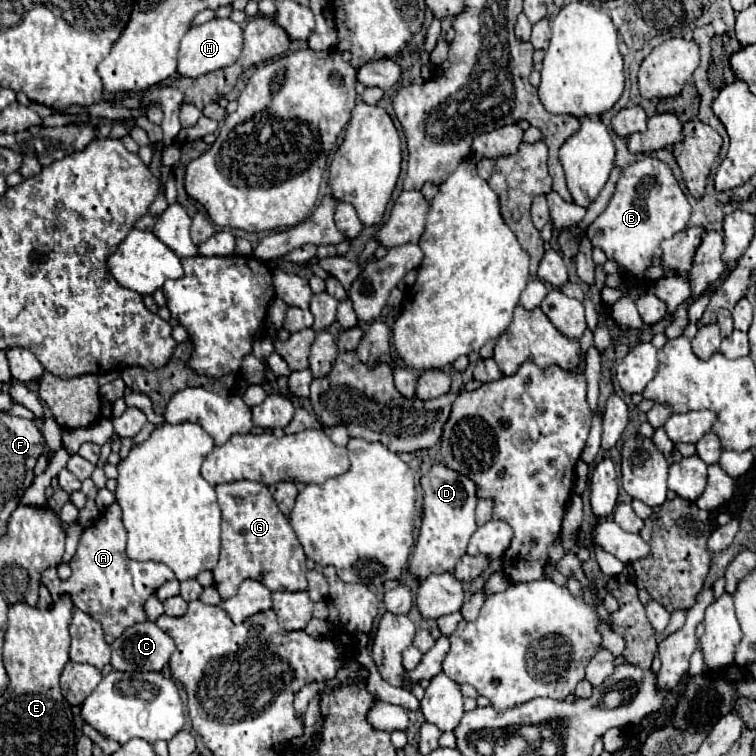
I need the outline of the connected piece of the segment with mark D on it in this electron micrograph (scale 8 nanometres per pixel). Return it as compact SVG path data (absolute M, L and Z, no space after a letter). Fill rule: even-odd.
M442 464L432 466L430 472L422 476L420 486L424 492L424 518L408 570L424 580L436 572L454 572L456 560L466 552L468 540L476 530L474 508L478 498L476 484L468 476L462 476Z

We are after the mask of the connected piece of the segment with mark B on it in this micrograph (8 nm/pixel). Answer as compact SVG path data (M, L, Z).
M644 156L624 168L610 204L588 226L588 238L594 248L600 248L606 258L616 260L628 276L636 278L650 266L654 256L660 256L660 242L682 232L688 220L690 204L668 164L654 156Z

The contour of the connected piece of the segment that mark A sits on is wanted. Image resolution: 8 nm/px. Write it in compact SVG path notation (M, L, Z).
M118 502L106 508L102 516L82 532L78 550L72 558L72 576L68 580L60 580L54 568L46 568L42 572L42 584L50 590L52 598L70 594L78 610L102 624L108 644L112 644L132 624L146 620L146 598L168 580L174 580L174 572L166 564L138 562L126 556L126 528L122 524L122 508Z

